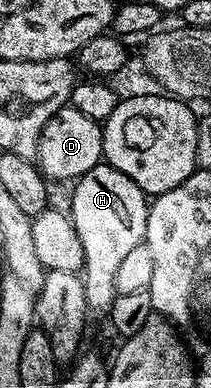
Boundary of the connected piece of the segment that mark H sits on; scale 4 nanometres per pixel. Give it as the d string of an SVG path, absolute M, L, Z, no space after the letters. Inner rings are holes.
M108 164L91 168L91 172L76 179L74 186L77 187L73 190L73 203L67 206L67 210L83 244L87 304L90 311L105 312L118 294L115 276L119 272L119 264L123 264L131 248L144 243L150 203L145 191L139 188L139 184L135 184L135 180L131 180L131 176L123 176L119 168Z

